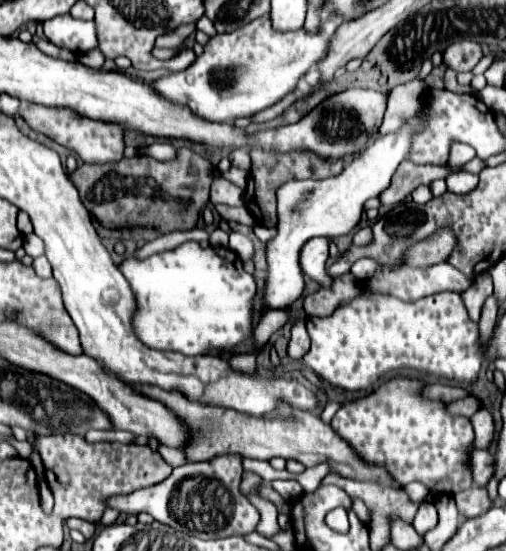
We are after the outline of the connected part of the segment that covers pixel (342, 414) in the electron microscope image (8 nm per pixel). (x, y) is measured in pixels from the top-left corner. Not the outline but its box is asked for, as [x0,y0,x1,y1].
[332,379,474,495]

